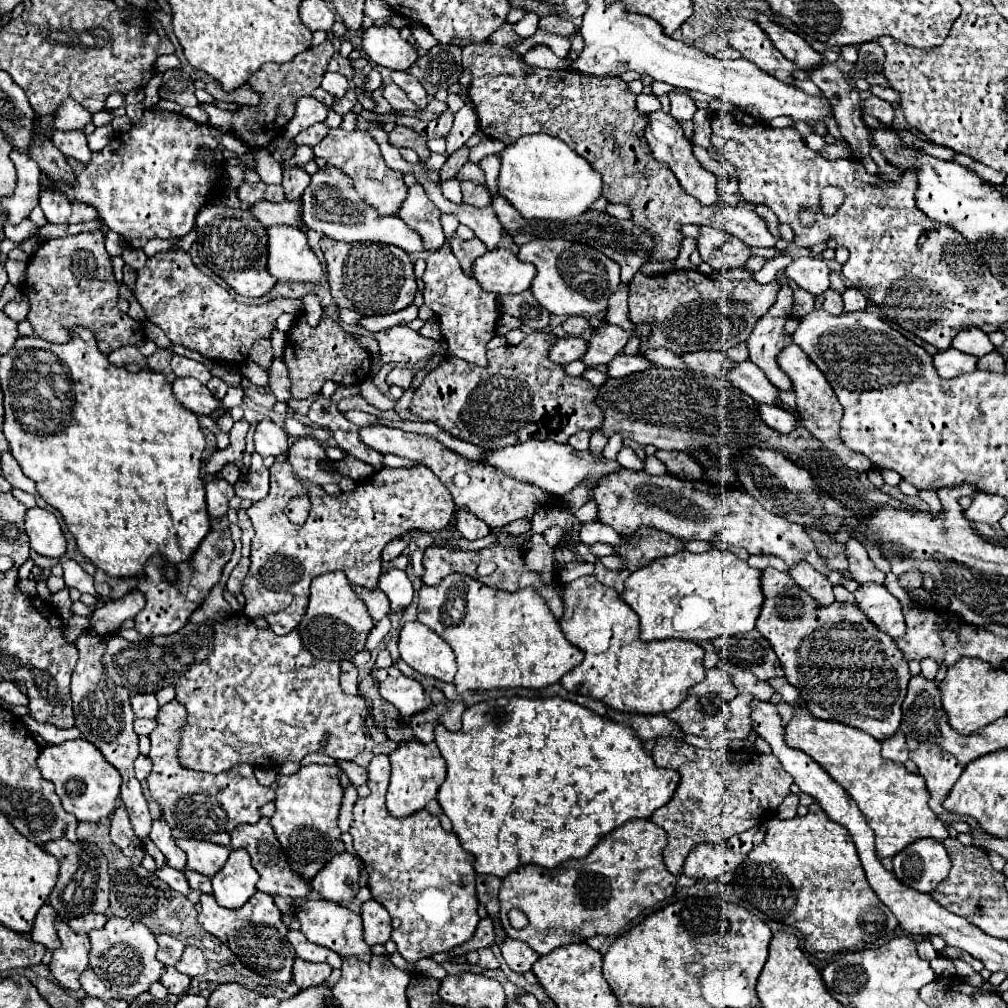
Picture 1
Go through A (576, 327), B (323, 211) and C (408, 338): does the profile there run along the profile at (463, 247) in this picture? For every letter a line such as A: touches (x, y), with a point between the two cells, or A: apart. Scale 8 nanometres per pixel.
A: apart
B: apart
C: apart

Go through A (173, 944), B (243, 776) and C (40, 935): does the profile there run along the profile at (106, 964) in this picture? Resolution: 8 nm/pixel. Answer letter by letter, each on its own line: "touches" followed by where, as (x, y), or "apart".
A: touches (156, 952)
B: apart
C: apart

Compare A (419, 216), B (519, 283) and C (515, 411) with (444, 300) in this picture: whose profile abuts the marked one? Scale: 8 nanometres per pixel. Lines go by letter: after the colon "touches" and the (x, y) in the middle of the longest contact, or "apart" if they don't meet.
A: touches (441, 247)
B: touches (481, 287)
C: touches (469, 361)

